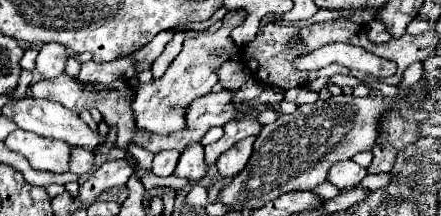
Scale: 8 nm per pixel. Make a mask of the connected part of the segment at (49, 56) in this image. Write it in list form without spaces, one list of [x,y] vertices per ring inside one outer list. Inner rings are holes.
[[[43,44],[37,56],[37,72],[51,80],[59,74],[65,72],[65,62],[67,62],[67,50],[65,46],[59,44]]]

